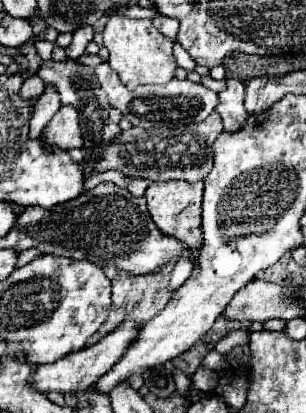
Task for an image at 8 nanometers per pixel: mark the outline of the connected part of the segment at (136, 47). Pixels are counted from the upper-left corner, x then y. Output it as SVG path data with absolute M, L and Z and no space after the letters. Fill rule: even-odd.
M114 17L106 23L104 29L104 47L110 51L110 67L118 73L120 81L126 87L138 85L152 85L152 83L168 83L174 79L176 59L172 39L166 39L148 19L126 19Z

